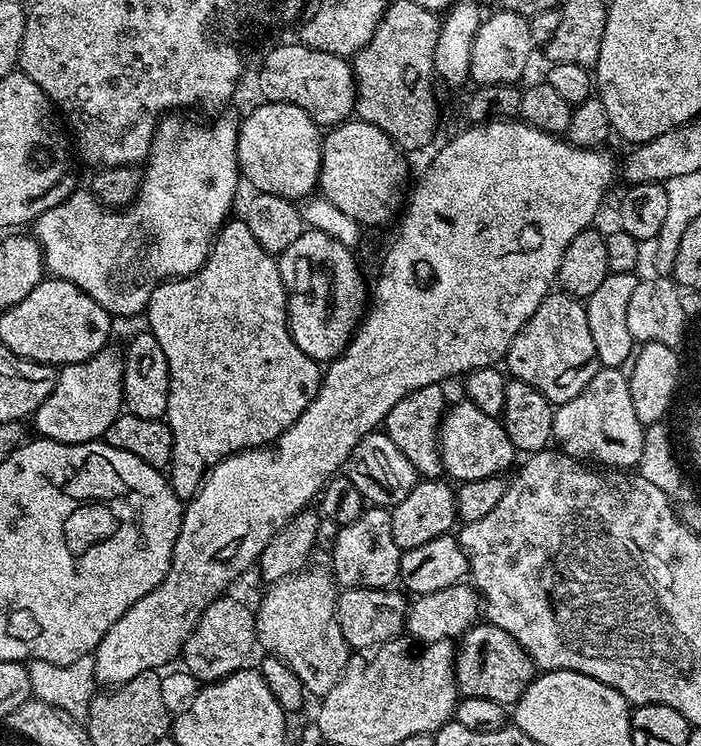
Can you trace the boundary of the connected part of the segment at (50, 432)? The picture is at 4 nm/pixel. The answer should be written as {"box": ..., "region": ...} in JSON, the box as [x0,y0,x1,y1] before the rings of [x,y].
{"box":[34,346,124,444],"region":[[[115,346],[98,350],[98,354],[81,364],[63,365],[56,377],[54,390],[34,413],[36,428],[40,431],[37,433],[45,440],[63,444],[85,444],[91,440],[100,440],[106,430],[110,430],[110,422],[122,415],[123,369],[124,353]]]}

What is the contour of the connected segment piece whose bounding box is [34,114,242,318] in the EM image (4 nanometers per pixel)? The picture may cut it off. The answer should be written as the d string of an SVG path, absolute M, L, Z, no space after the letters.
M165 115L157 124L152 135L152 149L148 151L148 159L142 168L140 188L123 208L106 208L91 191L77 190L58 202L58 206L50 206L50 210L34 221L34 235L44 252L45 269L55 279L74 282L78 290L90 294L98 306L116 318L136 316L139 312L141 315L158 285L197 272L208 261L216 235L233 215L236 187L242 184L237 117L217 115L213 124L195 124L180 116L183 115Z

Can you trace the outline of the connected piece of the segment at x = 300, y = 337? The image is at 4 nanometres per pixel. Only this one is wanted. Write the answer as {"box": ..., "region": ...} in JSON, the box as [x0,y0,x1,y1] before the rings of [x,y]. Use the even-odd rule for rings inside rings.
{"box":[279,230,370,362],"region":[[[305,230],[286,251],[279,253],[282,282],[288,292],[288,329],[298,350],[302,350],[314,361],[331,362],[343,355],[345,346],[366,315],[370,292],[364,289],[364,276],[352,256],[355,256],[353,249],[338,242],[337,238],[313,230]]]}

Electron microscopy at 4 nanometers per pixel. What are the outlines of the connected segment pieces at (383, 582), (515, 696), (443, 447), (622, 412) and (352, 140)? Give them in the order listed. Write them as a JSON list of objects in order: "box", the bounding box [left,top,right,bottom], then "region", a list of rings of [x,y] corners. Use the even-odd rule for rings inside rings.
[{"box":[330,507,402,588],"region":[[[365,507],[362,515],[354,522],[343,525],[330,551],[330,571],[339,587],[387,588],[397,583],[400,575],[402,549],[394,542],[392,513],[387,508]]]},{"box":[456,622,534,706],"region":[[[477,622],[459,637],[456,648],[456,687],[461,697],[490,698],[505,706],[515,705],[534,679],[532,659],[498,626]]]},{"box":[440,398,517,481],"region":[[[466,398],[461,399],[461,404],[453,408],[451,405],[445,411],[444,420],[440,423],[440,457],[444,472],[453,481],[481,480],[507,473],[507,468],[513,467],[512,459],[517,459],[517,456],[516,447],[510,442],[503,423],[497,417],[482,414],[482,410],[478,410],[478,406]]]},{"box":[552,367,645,470],"region":[[[601,367],[586,382],[582,394],[555,409],[552,434],[559,451],[578,462],[591,462],[608,470],[632,470],[642,455],[645,425],[634,414],[627,375],[618,368]]]},{"box":[318,118,408,226],"region":[[[349,118],[329,132],[332,133],[329,136],[327,133],[320,145],[318,188],[323,197],[361,226],[384,224],[392,215],[395,217],[406,196],[404,183],[408,180],[408,164],[404,161],[405,153],[378,126],[359,118]]]}]

